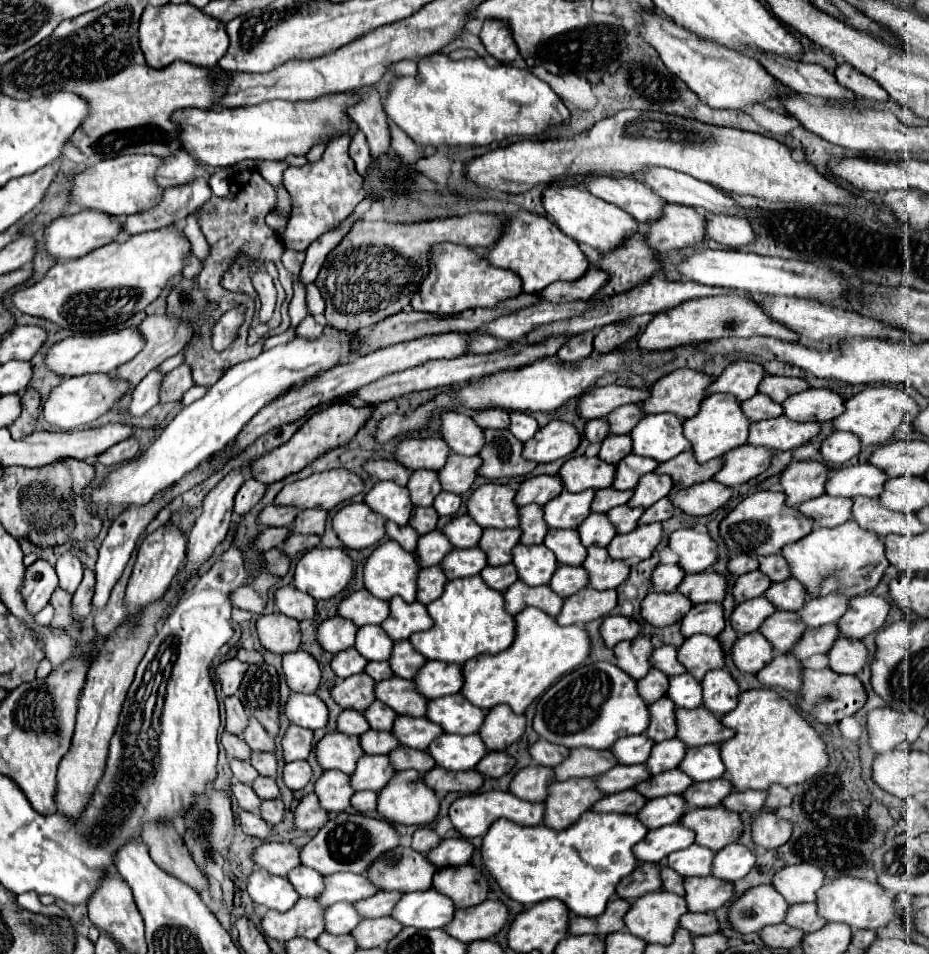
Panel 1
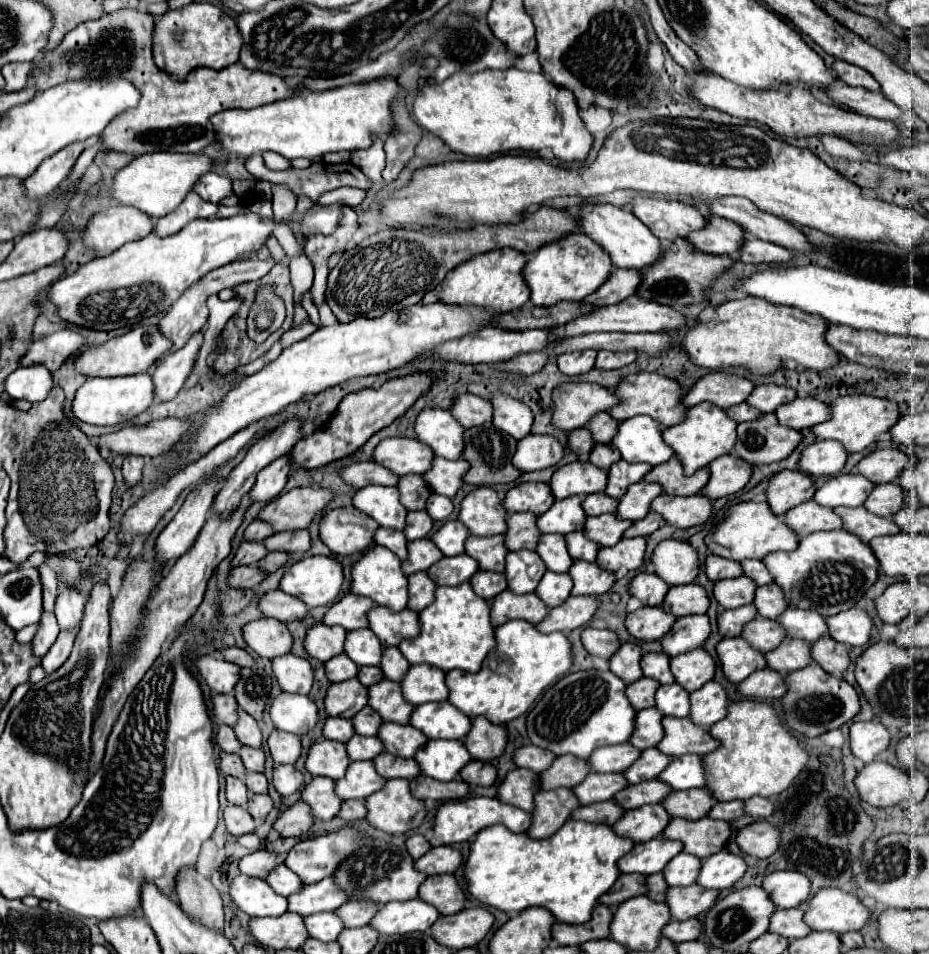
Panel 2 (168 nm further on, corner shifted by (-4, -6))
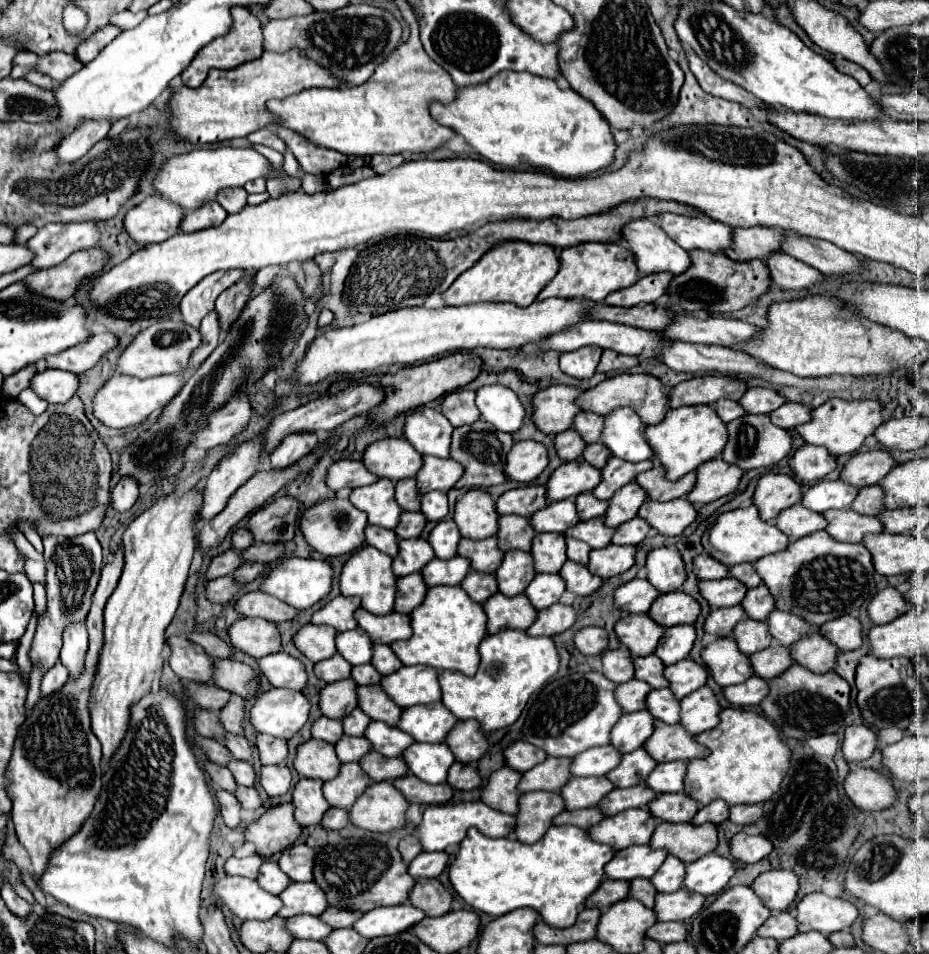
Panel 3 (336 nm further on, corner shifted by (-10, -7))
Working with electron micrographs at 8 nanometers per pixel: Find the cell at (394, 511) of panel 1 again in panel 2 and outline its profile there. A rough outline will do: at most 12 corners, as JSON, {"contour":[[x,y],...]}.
{"contour":[[364,486],[354,508],[382,528],[402,530],[406,508],[392,486]]}

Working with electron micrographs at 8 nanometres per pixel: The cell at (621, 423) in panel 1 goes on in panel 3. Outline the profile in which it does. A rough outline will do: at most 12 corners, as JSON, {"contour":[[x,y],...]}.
{"contour":[[580,411],[574,429],[586,443],[600,441],[604,417]]}

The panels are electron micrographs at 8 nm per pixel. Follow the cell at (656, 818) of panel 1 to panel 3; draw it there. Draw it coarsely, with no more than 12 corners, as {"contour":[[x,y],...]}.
{"contour":[[648,809],[604,817],[588,833],[616,851],[646,845],[656,829]]}

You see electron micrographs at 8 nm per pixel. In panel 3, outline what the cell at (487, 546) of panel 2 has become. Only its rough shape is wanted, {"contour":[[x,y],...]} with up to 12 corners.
{"contour":[[496,537],[462,539],[458,555],[470,559],[472,569],[494,573],[504,553]]}

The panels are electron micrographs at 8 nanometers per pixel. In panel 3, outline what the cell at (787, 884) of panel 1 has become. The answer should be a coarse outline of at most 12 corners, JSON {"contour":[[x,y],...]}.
{"contour":[[770,869],[754,891],[772,911],[788,909],[800,889],[798,875]]}

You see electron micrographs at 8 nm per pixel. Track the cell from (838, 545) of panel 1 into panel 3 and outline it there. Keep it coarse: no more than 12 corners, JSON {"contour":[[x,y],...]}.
{"contour":[[826,531],[756,561],[816,625],[876,593],[870,551]]}

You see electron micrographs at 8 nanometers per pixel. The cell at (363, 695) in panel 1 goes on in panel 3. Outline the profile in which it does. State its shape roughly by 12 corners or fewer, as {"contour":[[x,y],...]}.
{"contour":[[342,679],[320,691],[320,711],[342,719],[358,707],[356,681]]}

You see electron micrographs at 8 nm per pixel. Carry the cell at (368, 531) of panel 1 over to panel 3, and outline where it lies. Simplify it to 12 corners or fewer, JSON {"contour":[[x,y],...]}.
{"contour":[[338,497],[300,519],[306,541],[326,557],[364,545],[366,515]]}

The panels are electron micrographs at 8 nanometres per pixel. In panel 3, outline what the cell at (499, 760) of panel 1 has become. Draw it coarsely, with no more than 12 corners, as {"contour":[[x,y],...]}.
{"contour":[[460,761],[448,771],[454,789],[476,789],[482,785],[480,773]]}

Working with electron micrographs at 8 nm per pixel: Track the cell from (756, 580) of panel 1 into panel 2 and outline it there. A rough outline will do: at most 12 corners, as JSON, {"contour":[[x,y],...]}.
{"contour":[[746,576],[714,582],[720,606],[738,608],[754,600],[756,582]]}

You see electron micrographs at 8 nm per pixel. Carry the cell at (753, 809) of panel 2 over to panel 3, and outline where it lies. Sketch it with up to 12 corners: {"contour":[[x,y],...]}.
{"contour":[[734,805],[730,821],[752,825],[762,815],[762,805]]}

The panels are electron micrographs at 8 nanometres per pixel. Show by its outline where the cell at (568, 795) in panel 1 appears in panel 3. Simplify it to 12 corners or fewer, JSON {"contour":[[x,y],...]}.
{"contour":[[524,793],[516,837],[540,841],[566,805],[560,793]]}

